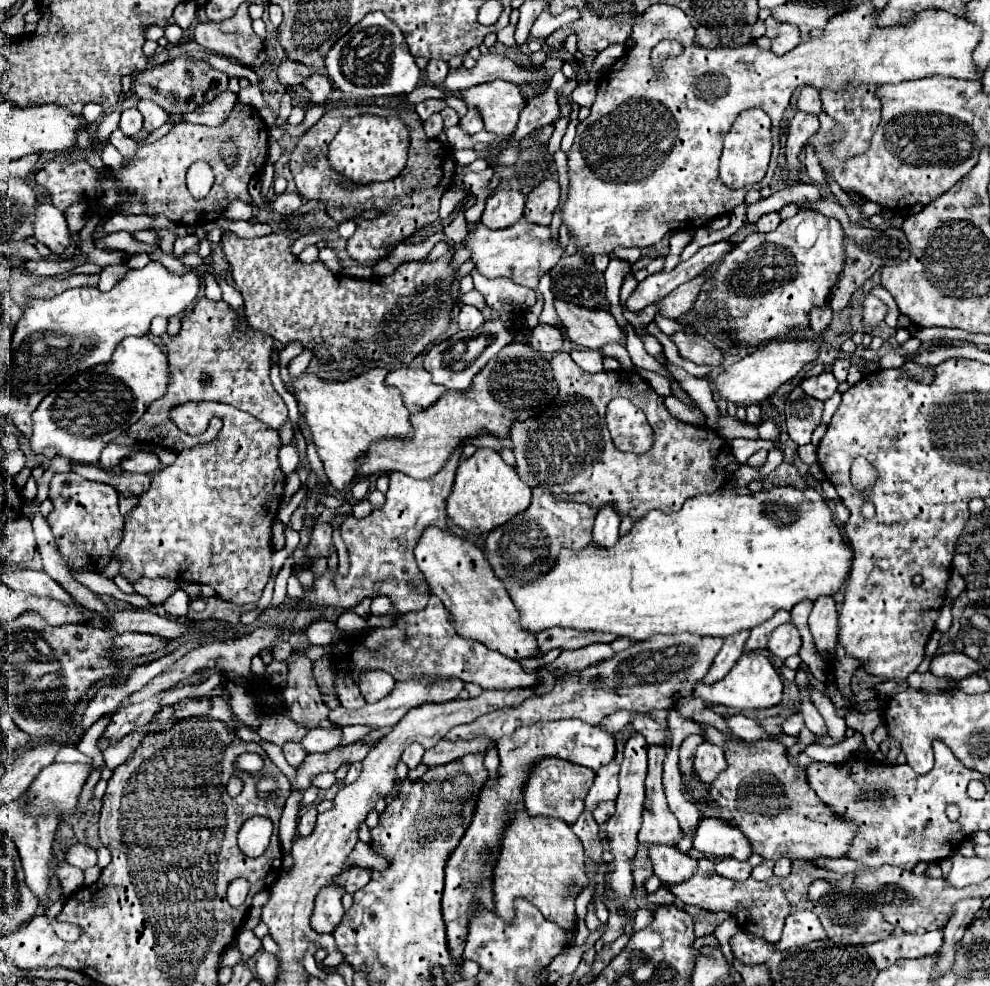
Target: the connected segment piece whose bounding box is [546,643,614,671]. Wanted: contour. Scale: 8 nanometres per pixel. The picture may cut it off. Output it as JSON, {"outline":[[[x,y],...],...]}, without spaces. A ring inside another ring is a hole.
{"outline":[[[592,643],[592,645],[586,645],[586,647],[578,649],[578,651],[562,651],[560,657],[554,663],[546,665],[546,667],[550,667],[550,669],[560,669],[560,667],[568,669],[570,667],[572,671],[574,671],[574,667],[576,669],[586,669],[588,665],[600,663],[600,661],[608,659],[610,655],[614,655],[612,645],[608,645],[608,643]]]}

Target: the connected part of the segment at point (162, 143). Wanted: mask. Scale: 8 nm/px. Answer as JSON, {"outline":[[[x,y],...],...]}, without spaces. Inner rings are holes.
{"outline":[[[236,103],[228,113],[228,119],[218,127],[178,123],[168,135],[156,139],[154,143],[146,143],[146,139],[136,139],[136,143],[138,151],[130,159],[124,159],[124,165],[120,169],[112,167],[96,169],[90,167],[86,161],[74,163],[50,161],[36,173],[36,183],[48,191],[52,203],[62,211],[68,211],[74,203],[84,199],[84,203],[90,205],[92,217],[108,217],[112,215],[112,211],[116,213],[120,207],[120,201],[116,199],[128,201],[128,197],[140,195],[146,199],[144,211],[148,215],[164,215],[172,223],[196,229],[218,219],[224,213],[224,209],[236,199],[252,203],[248,183],[256,173],[262,171],[262,167],[268,161],[266,123],[262,121],[254,107],[244,103]],[[230,139],[238,147],[234,165],[228,165],[220,153],[222,143]],[[196,161],[208,161],[214,171],[214,187],[204,199],[194,199],[186,189],[186,171]]]}

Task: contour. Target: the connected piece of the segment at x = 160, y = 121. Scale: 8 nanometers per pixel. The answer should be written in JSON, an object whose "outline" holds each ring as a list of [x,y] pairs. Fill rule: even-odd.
{"outline":[[[138,99],[136,109],[144,117],[144,129],[146,131],[154,131],[154,129],[158,129],[160,125],[164,125],[170,119],[170,115],[162,107],[156,107],[156,103],[152,103],[148,99]]]}

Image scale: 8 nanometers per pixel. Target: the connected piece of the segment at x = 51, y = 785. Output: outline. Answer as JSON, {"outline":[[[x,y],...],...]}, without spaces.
{"outline":[[[52,763],[44,767],[26,789],[26,805],[20,811],[34,817],[56,811],[60,815],[70,813],[92,771],[94,763]]]}

